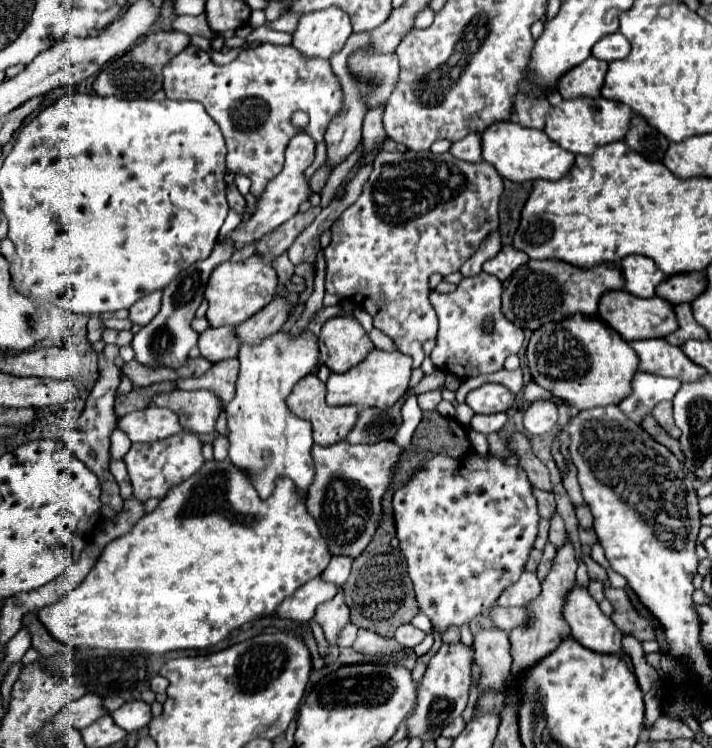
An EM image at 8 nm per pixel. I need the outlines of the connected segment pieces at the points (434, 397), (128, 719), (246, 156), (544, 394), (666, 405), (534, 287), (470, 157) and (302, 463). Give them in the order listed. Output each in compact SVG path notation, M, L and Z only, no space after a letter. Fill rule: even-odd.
M430 390L430 392L424 392L418 396L418 404L422 410L434 410L440 400L442 400L440 390Z
M130 700L126 704L122 704L118 710L112 712L112 718L114 722L124 728L126 732L138 732L142 730L150 718L152 718L152 712L150 712L150 704L146 704L144 700Z
M190 44L164 66L164 92L170 100L196 100L204 104L226 140L226 168L234 174L248 176L254 196L282 172L284 150L290 138L300 130L306 130L316 140L314 174L326 158L324 130L332 114L340 110L340 86L328 60L306 58L294 46L260 44L242 50L234 62L218 66L208 52ZM296 110L308 114L310 122L306 128L292 126L290 120Z
M531 380L524 390L524 398L528 402L534 402L540 399L554 399L555 396Z
M660 402L654 406L652 410L652 416L658 420L658 424L672 436L672 438L680 438L680 430L676 428L674 424L674 418L672 418L672 402Z
M530 260L504 282L502 312L522 330L538 330L546 322L560 322L574 314L596 316L602 294L620 288L624 288L624 276L616 264L580 270L556 260Z
M472 132L450 146L450 154L464 162L480 162L480 132Z
M278 332L266 338L260 346L242 346L238 352L238 360L240 360L240 376L236 384L236 398L226 406L228 430L230 430L228 460L248 476L252 486L258 490L260 500L266 500L272 494L276 480L280 478L290 478L296 486L296 494L304 496L314 480L314 462L310 454L314 444L312 426L310 422L300 420L288 410L286 398L290 396L294 384L306 374L310 374L316 368L316 362L320 362L318 338L312 332L306 332L300 338L296 338L296 342L292 342L286 332Z

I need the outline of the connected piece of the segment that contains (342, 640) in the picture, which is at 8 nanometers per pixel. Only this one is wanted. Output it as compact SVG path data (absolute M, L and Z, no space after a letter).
M346 624L346 626L338 632L336 644L338 644L338 646L352 646L354 640L356 640L356 632L358 632L358 628L356 628L354 624Z

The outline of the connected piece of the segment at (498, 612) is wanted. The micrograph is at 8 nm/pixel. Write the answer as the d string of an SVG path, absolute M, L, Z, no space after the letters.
M494 606L490 610L490 620L496 628L502 630L512 630L512 626L520 626L524 622L528 622L528 614L524 608L502 608L502 606Z

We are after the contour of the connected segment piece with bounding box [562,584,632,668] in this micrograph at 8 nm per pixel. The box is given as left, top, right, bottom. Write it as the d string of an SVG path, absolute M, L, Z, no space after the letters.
M574 584L574 588L572 588L572 590L566 594L566 598L564 598L564 608L562 608L562 610L564 610L562 616L564 616L564 620L568 622L570 634L572 634L574 640L578 640L582 646L586 646L586 648L590 648L590 650L594 650L594 652L606 652L606 654L616 652L616 654L620 654L620 656L628 662L628 666L632 668L630 658L622 652L622 646L620 646L622 632L620 632L620 630L614 626L614 622L600 610L598 602L588 594L588 588Z

